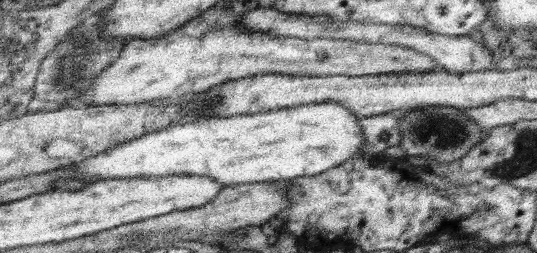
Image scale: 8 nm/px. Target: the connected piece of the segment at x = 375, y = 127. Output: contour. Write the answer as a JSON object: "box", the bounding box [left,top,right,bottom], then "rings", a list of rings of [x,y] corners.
{"box":[358,113,401,157],"rings":[[[396,113],[359,118],[358,122],[365,136],[360,155],[368,153],[380,157],[385,149],[398,145],[401,141],[400,123]]]}

